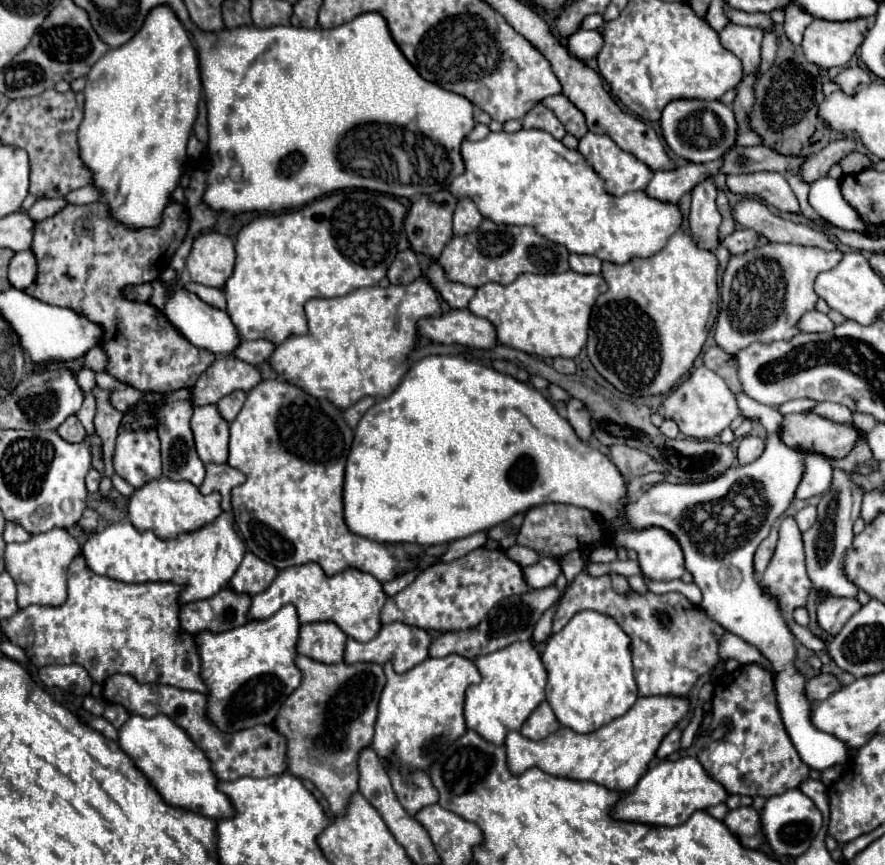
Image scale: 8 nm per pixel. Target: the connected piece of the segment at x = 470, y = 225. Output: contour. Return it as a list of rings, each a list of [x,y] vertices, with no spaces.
[[[468,197],[458,199],[456,211],[454,211],[454,233],[456,235],[470,233],[472,229],[476,229],[476,225],[480,225],[480,221],[482,221],[482,215],[474,205],[474,201]]]

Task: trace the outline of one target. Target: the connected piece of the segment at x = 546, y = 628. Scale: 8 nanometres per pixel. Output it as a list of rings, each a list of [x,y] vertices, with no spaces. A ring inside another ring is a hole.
[[[556,605],[552,609],[548,609],[548,613],[544,613],[544,617],[538,621],[536,629],[534,629],[534,641],[544,641],[550,633],[552,633],[552,615],[556,611]]]

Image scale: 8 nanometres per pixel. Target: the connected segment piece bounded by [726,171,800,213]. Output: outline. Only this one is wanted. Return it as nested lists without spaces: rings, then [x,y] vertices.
[[[758,171],[758,173],[742,173],[742,175],[728,175],[726,185],[732,193],[742,197],[756,197],[766,201],[768,205],[778,207],[780,211],[800,213],[798,201],[786,181],[784,175],[772,171]]]

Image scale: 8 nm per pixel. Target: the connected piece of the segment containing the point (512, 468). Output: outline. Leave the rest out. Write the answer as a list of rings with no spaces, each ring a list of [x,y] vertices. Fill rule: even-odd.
[[[428,355],[420,359],[416,365],[410,367],[410,371],[404,375],[398,389],[384,397],[380,403],[370,407],[366,415],[360,419],[356,431],[354,431],[354,443],[346,461],[344,486],[343,486],[343,510],[344,519],[348,529],[352,533],[358,533],[362,537],[380,541],[380,543],[416,543],[418,545],[442,545],[456,541],[460,537],[468,537],[478,531],[488,531],[490,527],[514,517],[516,513],[526,513],[530,507],[546,505],[546,503],[566,503],[584,507],[602,519],[612,521],[616,529],[624,526],[624,509],[628,499],[628,485],[622,473],[616,469],[616,465],[598,449],[592,449],[590,445],[582,443],[572,425],[556,413],[556,409],[548,403],[548,399],[536,391],[532,385],[518,381],[510,375],[504,375],[492,367],[480,365],[479,361],[468,359],[461,355]]]

